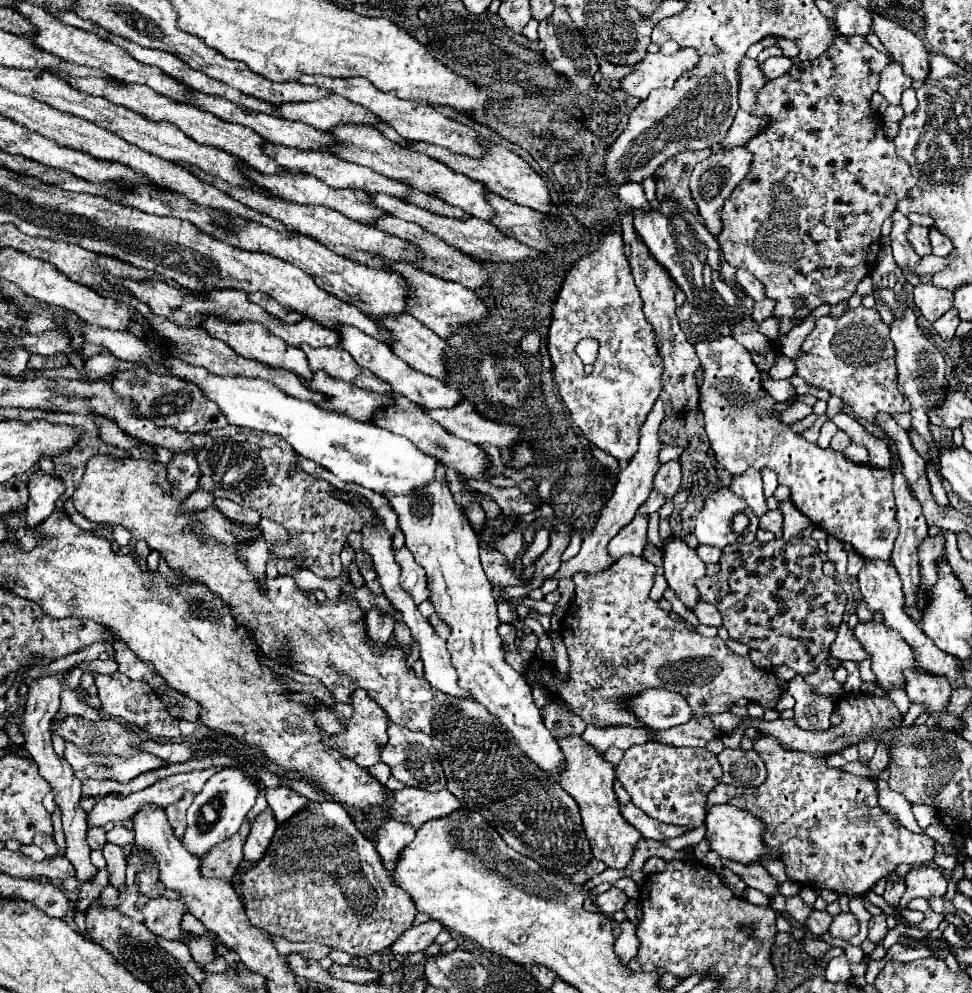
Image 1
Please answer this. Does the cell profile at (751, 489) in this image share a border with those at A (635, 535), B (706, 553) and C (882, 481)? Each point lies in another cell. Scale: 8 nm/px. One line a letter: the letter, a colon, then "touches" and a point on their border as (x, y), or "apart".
A: apart
B: apart
C: touches (745, 472)

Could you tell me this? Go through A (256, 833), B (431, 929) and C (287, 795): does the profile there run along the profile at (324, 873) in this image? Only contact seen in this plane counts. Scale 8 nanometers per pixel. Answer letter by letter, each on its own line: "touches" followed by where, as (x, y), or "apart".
A: touches (267, 848)
B: touches (398, 938)
C: touches (294, 815)

